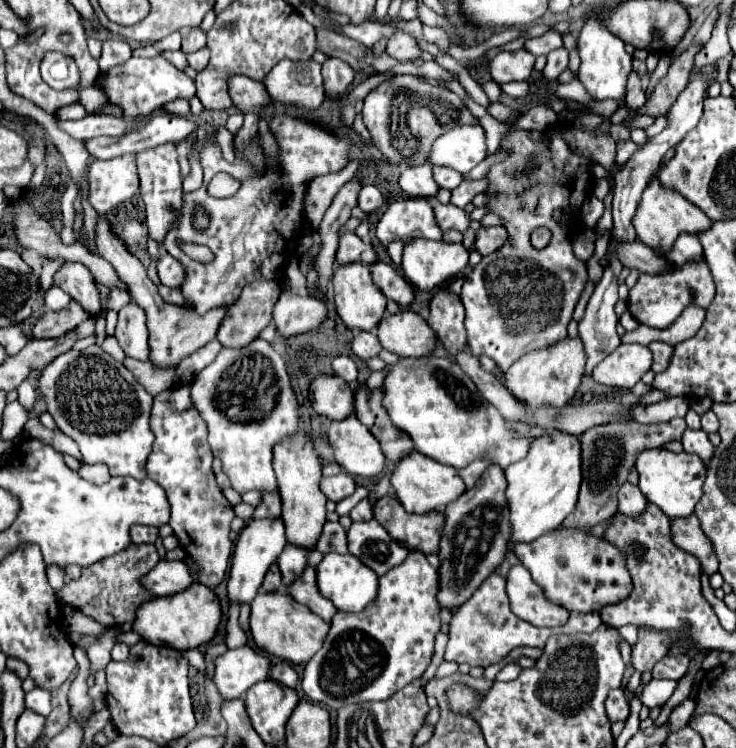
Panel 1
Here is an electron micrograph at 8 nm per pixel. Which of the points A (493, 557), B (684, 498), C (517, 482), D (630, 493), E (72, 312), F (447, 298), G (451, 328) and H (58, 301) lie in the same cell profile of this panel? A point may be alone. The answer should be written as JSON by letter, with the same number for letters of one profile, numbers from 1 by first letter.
{"A":1,"B":2,"C":3,"D":4,"E":5,"F":6,"G":6,"H":7}

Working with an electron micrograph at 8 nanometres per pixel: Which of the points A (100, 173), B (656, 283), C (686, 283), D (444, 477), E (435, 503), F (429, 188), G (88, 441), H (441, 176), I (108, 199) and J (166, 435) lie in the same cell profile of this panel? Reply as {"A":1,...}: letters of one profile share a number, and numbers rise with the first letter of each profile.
{"A":1,"B":2,"C":2,"D":3,"E":3,"F":4,"G":5,"H":6,"I":1,"J":7}

